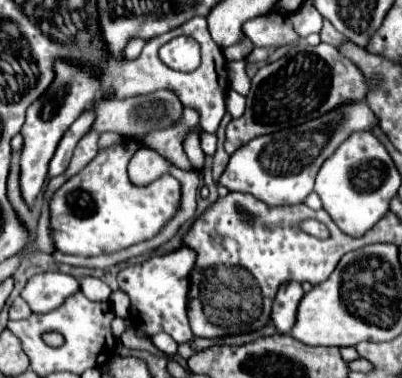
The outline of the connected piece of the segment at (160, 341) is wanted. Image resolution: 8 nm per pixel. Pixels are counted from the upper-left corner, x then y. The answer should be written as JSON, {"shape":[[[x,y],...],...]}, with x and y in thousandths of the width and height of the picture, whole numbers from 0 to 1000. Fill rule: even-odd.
{"shape":[[[388,884],[388,889],[378,889],[378,905],[383,905],[383,915],[398,921],[403,931],[413,931],[413,937],[423,937],[423,942],[438,937],[443,905],[438,905],[428,889],[418,889],[418,884]]]}

